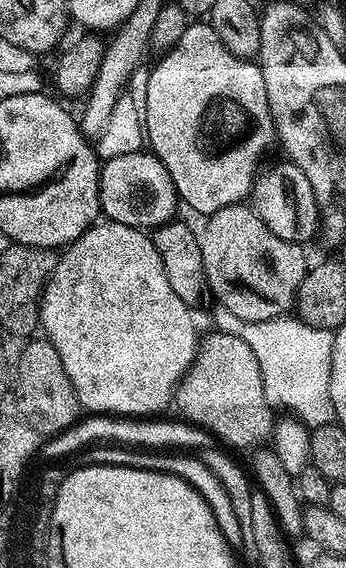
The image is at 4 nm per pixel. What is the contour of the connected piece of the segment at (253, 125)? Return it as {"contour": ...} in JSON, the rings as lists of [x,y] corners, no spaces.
{"contour":[[[207,22],[188,23],[185,34],[181,34],[181,38],[177,38],[175,45],[168,52],[162,53],[158,59],[159,65],[152,70],[151,77],[147,80],[147,97],[141,100],[141,115],[146,143],[149,145],[150,151],[154,152],[156,158],[165,166],[165,170],[169,170],[169,178],[173,178],[173,186],[180,201],[184,205],[188,204],[193,211],[200,212],[200,217],[203,218],[212,216],[217,210],[221,210],[230,204],[246,201],[257,175],[255,163],[258,162],[259,155],[270,146],[271,140],[273,144],[273,125],[271,111],[269,110],[269,98],[265,94],[265,78],[261,74],[258,63],[242,60],[233,54],[229,54],[229,50],[225,50],[221,38],[217,38],[217,34],[211,29],[210,23]]]}

